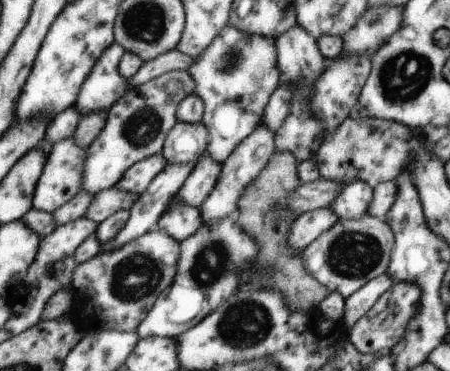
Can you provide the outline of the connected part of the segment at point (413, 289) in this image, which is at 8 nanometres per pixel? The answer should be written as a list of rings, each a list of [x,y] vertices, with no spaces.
[[[395,282],[393,286],[383,293],[376,301],[371,312],[364,314],[349,329],[349,341],[357,351],[364,354],[377,353],[383,350],[392,350],[403,339],[405,327],[415,315],[415,309],[421,301],[421,289],[415,283]]]

